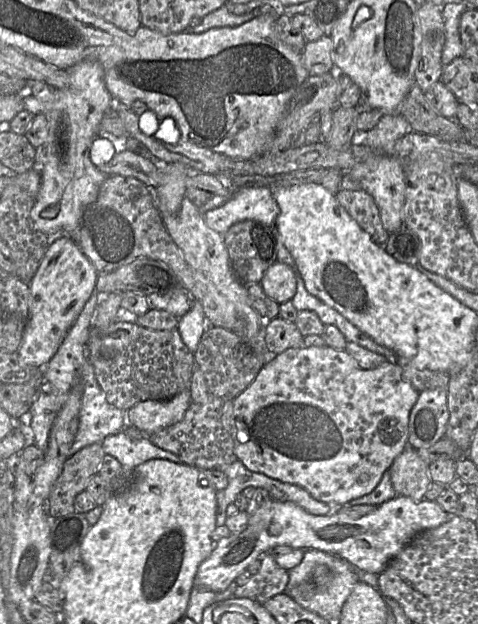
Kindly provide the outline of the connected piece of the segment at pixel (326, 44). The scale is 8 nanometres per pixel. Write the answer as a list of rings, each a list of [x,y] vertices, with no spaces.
[[[324,34],[316,41],[306,42],[302,50],[302,62],[309,76],[318,76],[335,71],[330,36]]]

